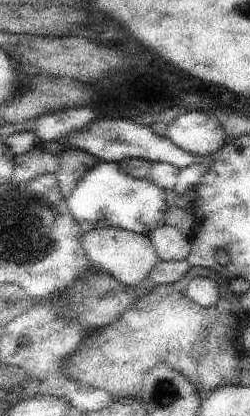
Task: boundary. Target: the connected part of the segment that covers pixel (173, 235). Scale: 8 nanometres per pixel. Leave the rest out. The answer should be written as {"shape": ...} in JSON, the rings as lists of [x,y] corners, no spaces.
{"shape":[[[166,223],[156,227],[148,235],[160,260],[169,262],[185,260],[191,249],[191,242],[178,227]]]}

